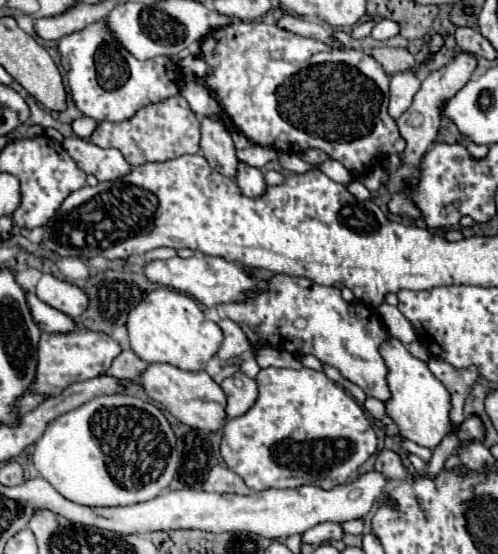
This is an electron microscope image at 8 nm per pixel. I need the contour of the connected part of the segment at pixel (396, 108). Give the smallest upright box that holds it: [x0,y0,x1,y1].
[388,68,420,120]

